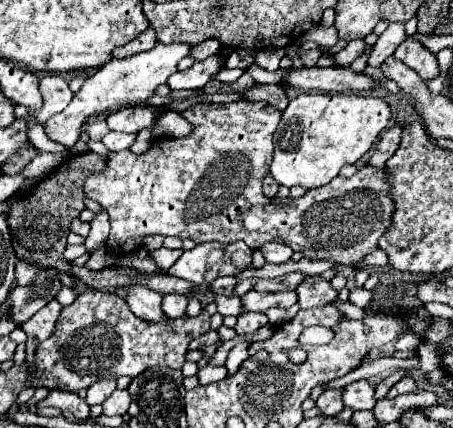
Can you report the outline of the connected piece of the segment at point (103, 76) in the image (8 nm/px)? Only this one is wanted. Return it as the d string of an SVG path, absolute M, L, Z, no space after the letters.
M156 42L156 46L148 52L142 52L134 58L126 58L122 62L108 62L106 66L98 68L96 74L84 82L84 86L74 94L72 102L62 110L60 114L54 114L52 118L46 120L44 132L50 140L66 146L68 150L78 142L82 134L82 126L90 116L100 116L100 114L114 114L126 106L138 106L146 98L150 98L156 90L156 86L164 84L170 74L176 72L176 64L188 56L190 46L186 44L162 44Z

